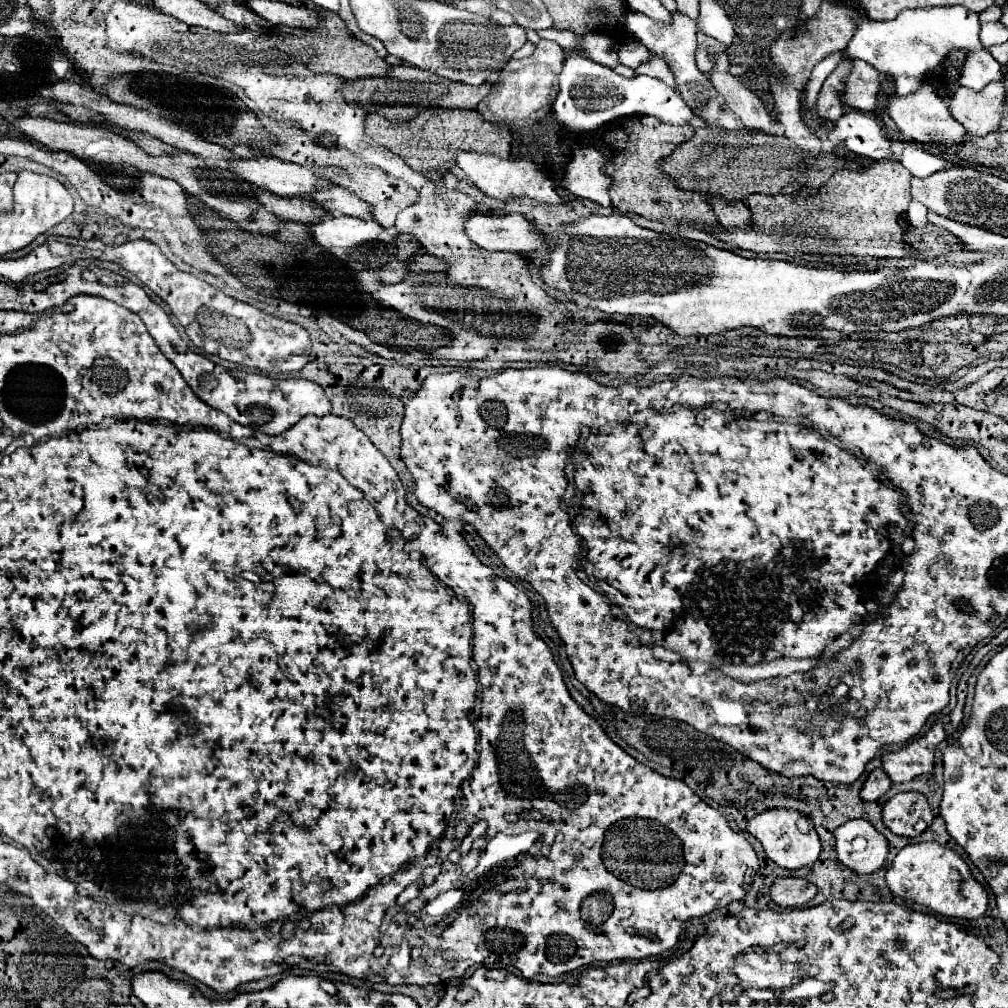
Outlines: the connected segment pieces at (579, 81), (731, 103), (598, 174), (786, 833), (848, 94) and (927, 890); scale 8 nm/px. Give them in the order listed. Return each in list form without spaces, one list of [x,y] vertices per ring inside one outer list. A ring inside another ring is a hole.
[[[566,58],[560,72],[560,94],[554,102],[554,116],[562,128],[570,132],[590,132],[630,114],[648,114],[660,118],[662,122],[680,126],[696,118],[694,112],[684,104],[680,94],[656,78],[634,76],[628,80],[602,64],[592,62],[590,58]]]
[[[720,52],[714,58],[714,68],[710,72],[710,80],[714,88],[726,98],[728,108],[742,120],[746,128],[758,128],[764,130],[772,124],[772,116],[760,102],[760,98],[744,88],[738,76],[732,76],[728,68],[732,66],[728,52]]]
[[[572,144],[572,160],[564,168],[564,180],[560,186],[576,198],[586,198],[600,206],[612,206],[608,196],[612,178],[604,172],[604,166],[606,160],[596,148]]]
[[[772,808],[772,810],[766,810],[766,812],[758,814],[758,816],[754,816],[748,822],[748,832],[762,842],[762,846],[766,850],[766,856],[770,860],[774,860],[778,866],[790,868],[790,870],[814,864],[818,860],[818,854],[820,854],[820,838],[816,834],[816,830],[810,828],[808,834],[802,834],[796,828],[796,820],[798,818],[800,818],[800,814],[796,810]]]
[[[862,60],[852,62],[852,72],[846,82],[846,90],[842,94],[842,100],[846,106],[862,112],[876,112],[878,110],[878,98],[882,92],[882,74],[874,72],[870,64]]]
[[[922,842],[904,846],[886,872],[886,882],[894,896],[914,900],[928,906],[932,912],[954,918],[976,920],[986,912],[988,894],[970,874],[968,864],[950,848],[938,842]]]

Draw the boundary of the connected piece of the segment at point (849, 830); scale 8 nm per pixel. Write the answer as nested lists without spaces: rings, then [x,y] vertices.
[[[866,820],[842,824],[836,832],[838,860],[858,874],[880,870],[888,856],[888,840]]]

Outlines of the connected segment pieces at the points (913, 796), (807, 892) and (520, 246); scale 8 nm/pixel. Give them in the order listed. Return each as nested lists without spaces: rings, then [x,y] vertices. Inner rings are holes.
[[[904,792],[904,794],[896,794],[884,804],[882,820],[894,834],[912,838],[916,836],[914,824],[918,820],[932,824],[934,816],[926,798],[920,792]]]
[[[778,878],[772,888],[772,900],[782,908],[800,908],[816,896],[818,888],[802,878]]]
[[[470,214],[462,230],[476,246],[490,252],[506,250],[528,254],[544,248],[542,234],[522,214]]]

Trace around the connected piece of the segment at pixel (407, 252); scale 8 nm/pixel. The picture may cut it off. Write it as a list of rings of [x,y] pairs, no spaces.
[[[398,236],[398,258],[400,260],[408,260],[412,258],[414,254],[420,252],[420,246],[416,244],[414,238],[404,238],[404,236]]]

